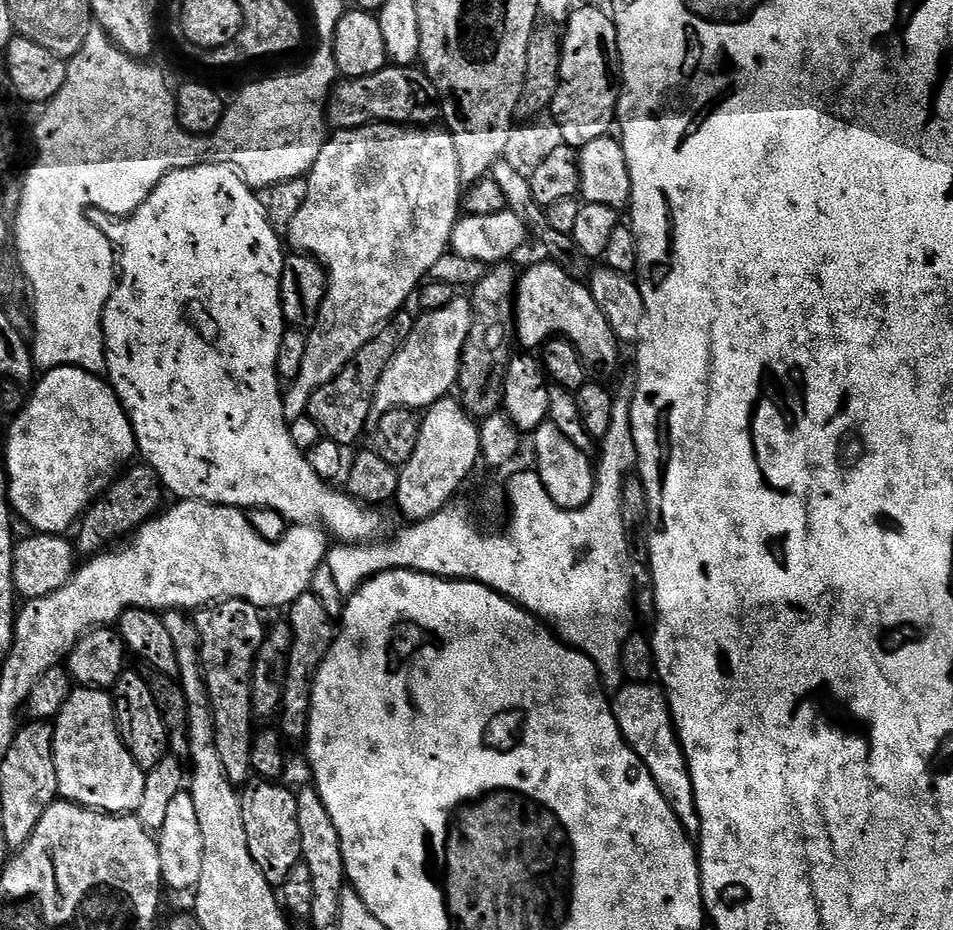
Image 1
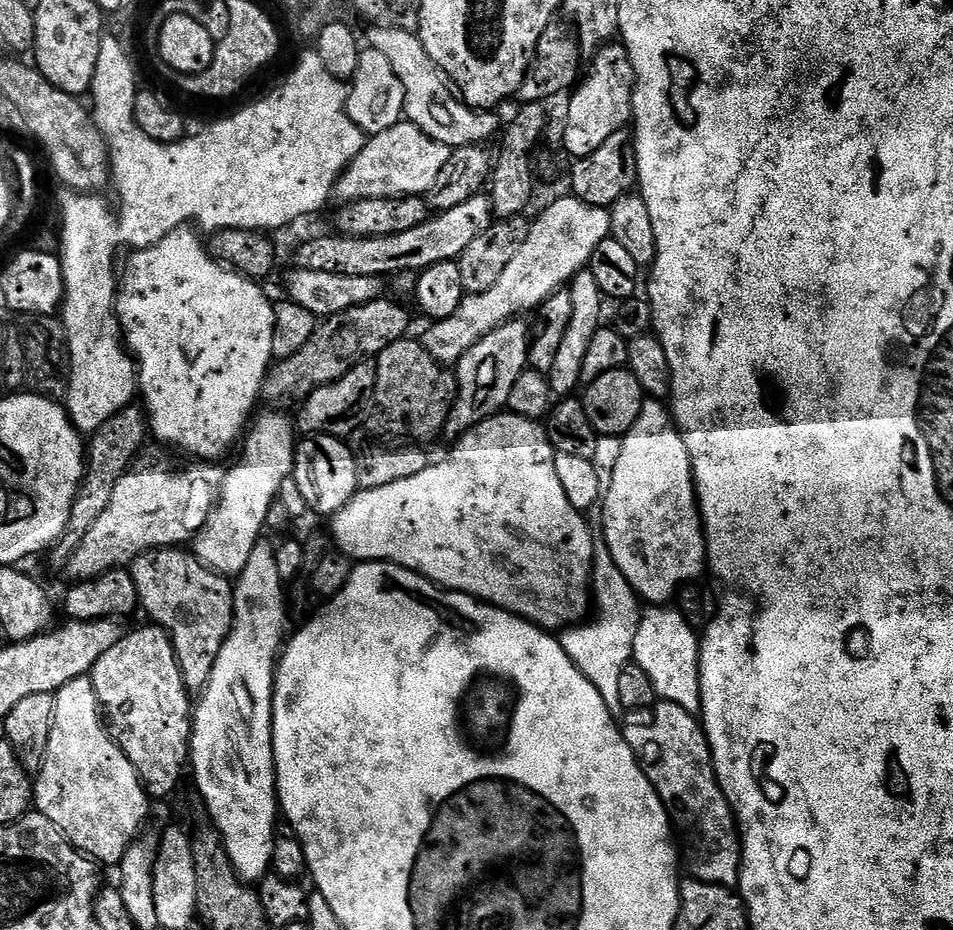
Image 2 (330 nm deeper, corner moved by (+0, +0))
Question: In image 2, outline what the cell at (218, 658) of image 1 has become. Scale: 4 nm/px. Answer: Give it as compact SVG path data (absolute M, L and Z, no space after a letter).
M179 547L144 552L130 565L137 597L153 625L169 633L189 693L203 693L214 662L232 629L234 584L227 576L201 564L191 551Z

